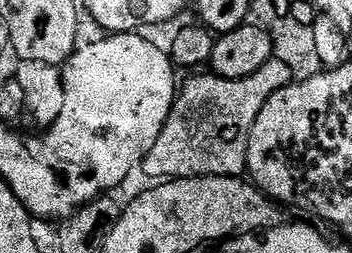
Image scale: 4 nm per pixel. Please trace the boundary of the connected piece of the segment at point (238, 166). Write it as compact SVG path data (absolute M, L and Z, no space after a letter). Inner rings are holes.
M271 59L252 77L228 79L215 75L192 77L176 94L170 115L142 169L152 179L177 177L239 177L248 167L250 131L258 111L282 87L292 84L294 72L281 59Z

